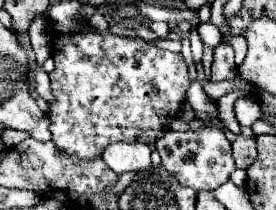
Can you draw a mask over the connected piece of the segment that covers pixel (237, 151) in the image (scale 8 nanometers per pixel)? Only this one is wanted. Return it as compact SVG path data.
M237 137L237 141L233 143L233 159L235 165L239 169L247 169L257 157L257 149L255 149L255 139L247 139L247 137Z

